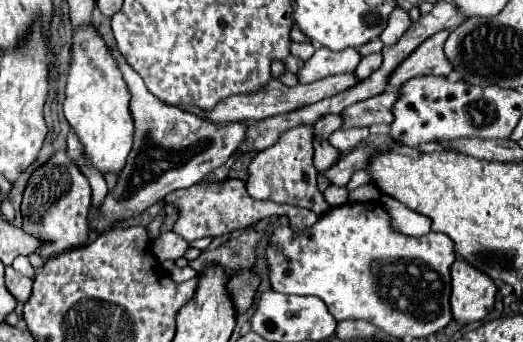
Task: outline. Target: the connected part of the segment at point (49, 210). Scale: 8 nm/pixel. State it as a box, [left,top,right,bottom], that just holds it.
[22,150,92,260]

